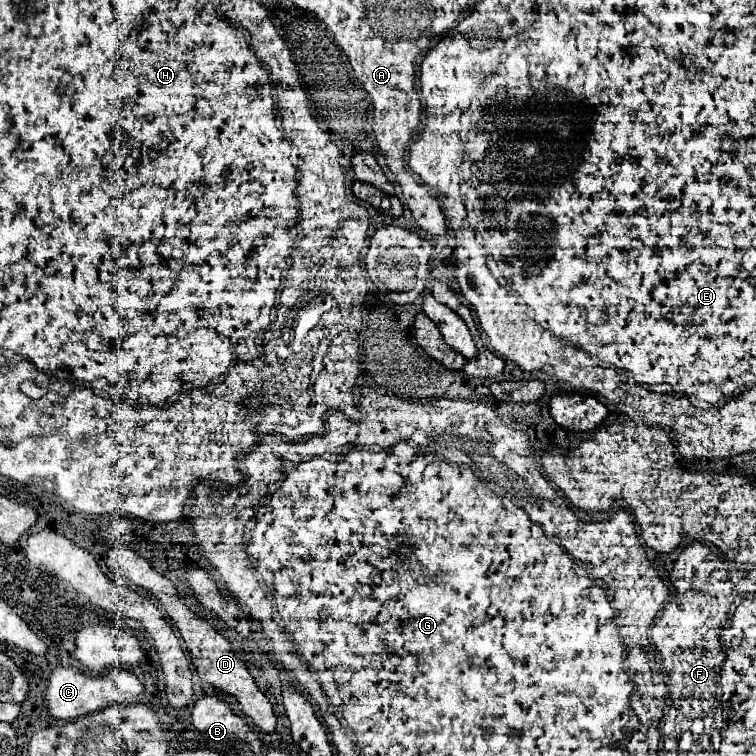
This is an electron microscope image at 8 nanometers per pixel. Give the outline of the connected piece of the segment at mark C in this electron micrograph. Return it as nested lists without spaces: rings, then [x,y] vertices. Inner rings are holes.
[[[56,668],[56,670],[52,670],[52,674],[46,682],[44,702],[46,702],[46,708],[50,710],[50,716],[54,716],[58,720],[74,720],[78,716],[84,716],[84,714],[90,714],[96,710],[104,710],[112,704],[128,704],[142,692],[144,692],[142,682],[124,668],[110,670],[108,674],[104,674],[100,678],[90,678],[82,672],[78,672],[76,668]]]

